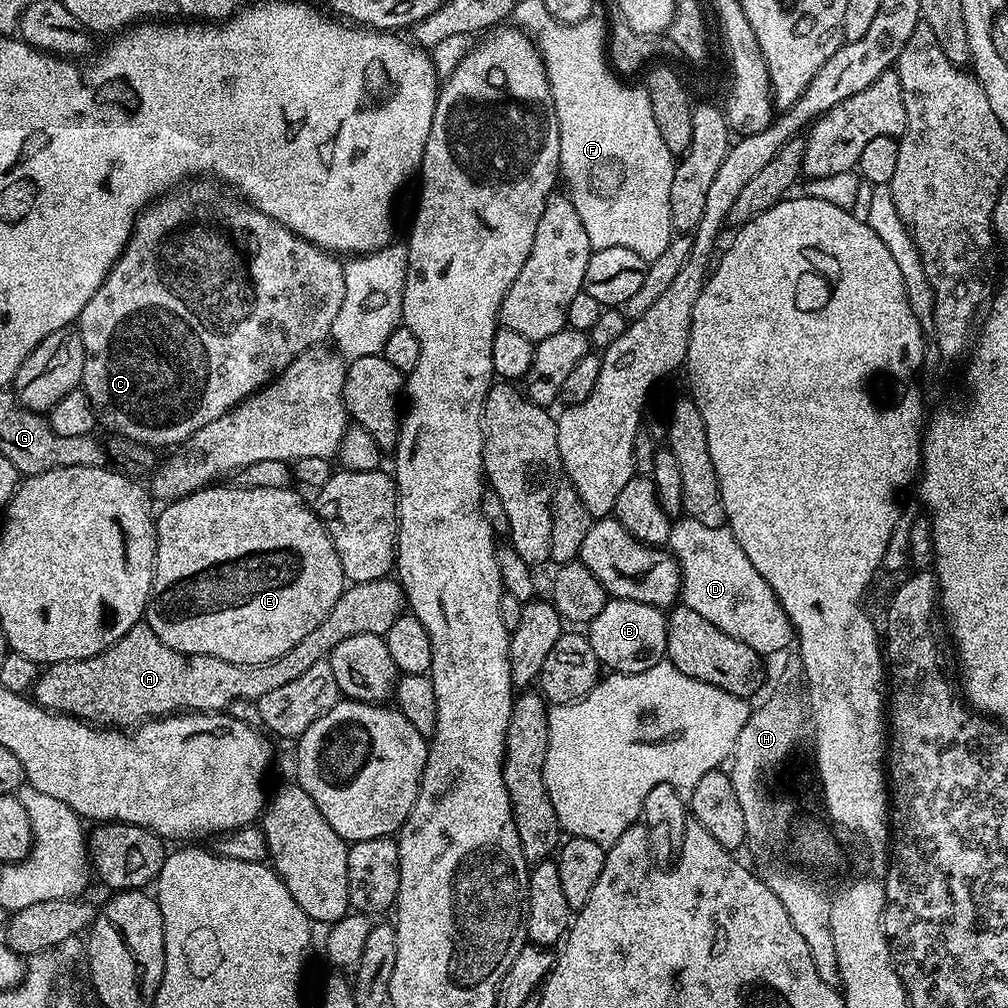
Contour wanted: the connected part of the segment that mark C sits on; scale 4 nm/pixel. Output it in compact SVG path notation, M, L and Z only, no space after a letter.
M212 178L193 179L187 186L177 187L149 203L137 216L132 237L128 239L116 265L108 271L102 286L98 286L94 298L86 302L78 321L78 331L84 347L82 387L90 398L99 423L103 427L105 424L106 427L113 428L111 431L115 435L125 436L139 444L147 444L153 450L183 444L198 430L202 430L206 422L214 422L214 418L226 414L235 404L243 402L250 393L272 381L279 372L286 370L286 366L290 366L290 362L294 362L294 358L298 358L298 354L308 348L323 345L331 337L334 318L338 318L338 310L342 310L342 298L346 294L344 264L336 260L339 259L333 253L296 236L274 218L253 208L231 187L221 186Z

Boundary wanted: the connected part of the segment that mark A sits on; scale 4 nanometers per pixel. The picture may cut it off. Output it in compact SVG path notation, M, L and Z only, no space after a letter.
M385 578L361 584L349 583L338 598L338 602L334 602L334 610L330 610L330 614L326 614L326 618L318 622L318 627L310 630L310 634L306 634L306 638L302 638L302 642L298 642L294 650L282 654L282 658L274 658L270 662L261 664L235 664L213 656L191 656L179 652L166 646L166 642L162 642L162 638L158 638L158 634L150 630L147 622L141 622L130 626L130 630L126 630L126 634L122 634L122 638L118 638L118 642L114 642L105 652L85 660L67 660L47 665L37 675L34 699L36 703L49 708L51 712L77 716L90 724L111 726L116 730L132 730L149 720L182 712L223 712L236 700L258 701L262 698L262 694L270 694L270 690L278 690L278 686L284 686L286 682L300 678L302 674L306 674L306 670L310 670L310 666L314 666L314 662L327 660L332 648L346 638L358 634L374 634L383 638L405 608L404 590L395 579Z

